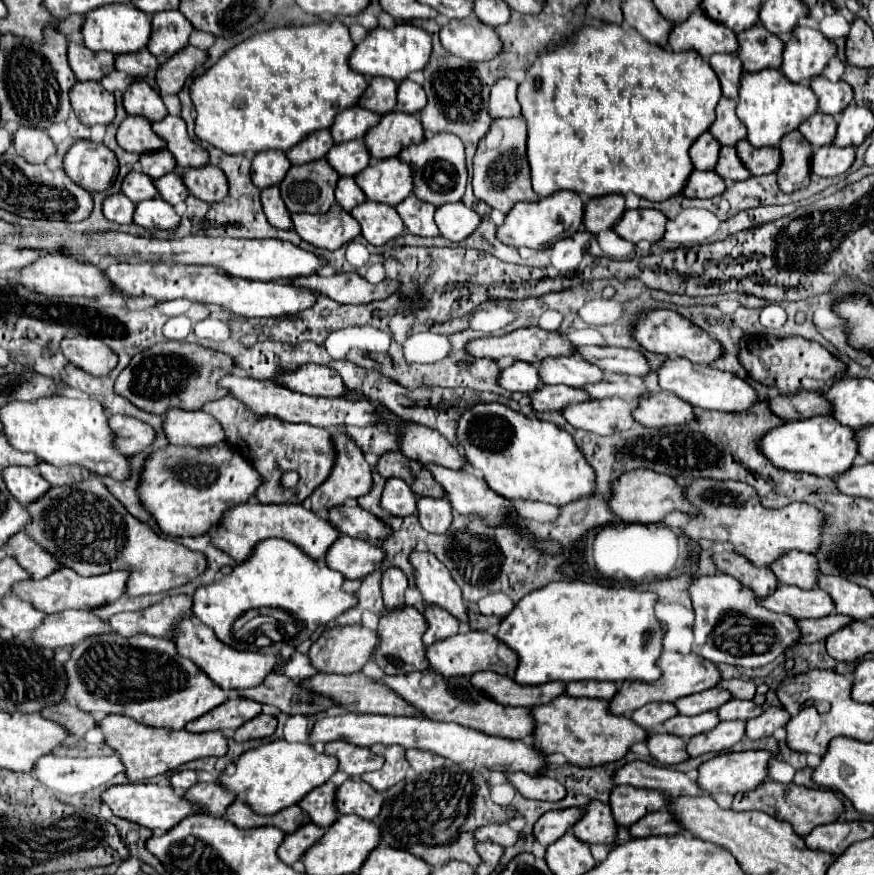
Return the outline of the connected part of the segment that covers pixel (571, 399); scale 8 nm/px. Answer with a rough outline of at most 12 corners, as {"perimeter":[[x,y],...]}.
{"perimeter":[[542,386],[532,392],[536,412],[588,402],[580,388]]}

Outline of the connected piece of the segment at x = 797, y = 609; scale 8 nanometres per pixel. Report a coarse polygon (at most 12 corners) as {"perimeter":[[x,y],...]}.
{"perimeter":[[778,586],[758,604],[772,612],[822,618],[834,612],[820,588]]}

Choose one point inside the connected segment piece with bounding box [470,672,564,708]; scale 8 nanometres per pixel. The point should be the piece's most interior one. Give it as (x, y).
(502, 689)

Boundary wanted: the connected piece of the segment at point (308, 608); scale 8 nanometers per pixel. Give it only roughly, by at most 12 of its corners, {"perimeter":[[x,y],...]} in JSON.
{"perimeter":[[268,538],[194,592],[192,614],[236,649],[250,608],[312,636],[356,604],[344,576]]}

